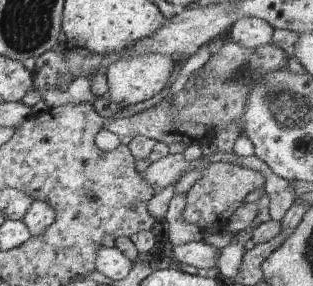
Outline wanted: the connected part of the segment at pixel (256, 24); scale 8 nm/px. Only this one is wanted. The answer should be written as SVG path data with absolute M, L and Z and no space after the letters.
M246 17L237 20L230 28L232 42L244 48L258 48L272 40L273 28L258 17Z

